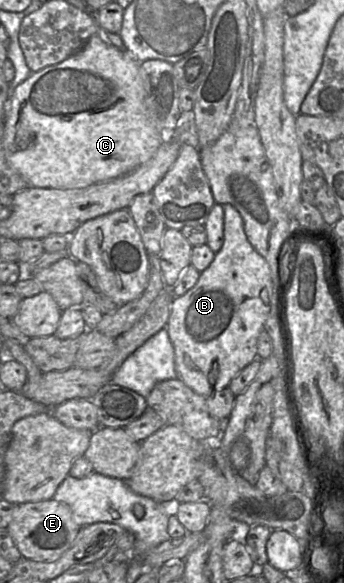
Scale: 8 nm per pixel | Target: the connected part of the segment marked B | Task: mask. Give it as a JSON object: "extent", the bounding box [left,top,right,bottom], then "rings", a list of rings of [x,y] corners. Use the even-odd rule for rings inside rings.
{"extent":[167,204,272,398],"rings":[[[224,204],[224,242],[214,260],[200,272],[197,283],[184,295],[174,297],[167,330],[175,351],[178,379],[197,394],[209,398],[229,387],[232,379],[258,358],[258,337],[272,310],[272,278],[270,266],[248,241],[240,213],[230,204]]]}

